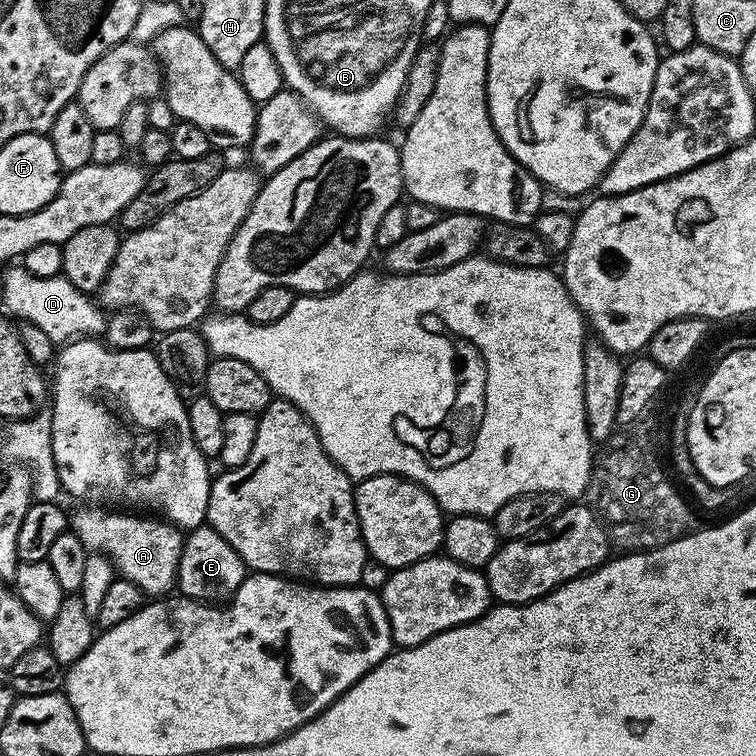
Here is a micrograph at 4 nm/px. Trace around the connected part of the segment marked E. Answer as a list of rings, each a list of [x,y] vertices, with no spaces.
[[[210,526],[191,529],[187,533],[181,561],[178,562],[176,584],[179,595],[189,600],[199,600],[201,604],[223,605],[242,586],[246,575],[244,559]]]

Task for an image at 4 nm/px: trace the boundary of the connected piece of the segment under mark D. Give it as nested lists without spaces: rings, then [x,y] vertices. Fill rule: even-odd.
[[[20,264],[7,267],[5,271],[2,298],[13,313],[10,314],[18,316],[19,321],[36,324],[55,346],[62,346],[75,338],[96,338],[104,334],[108,325],[107,313],[87,293],[78,291],[62,274],[38,278]]]

